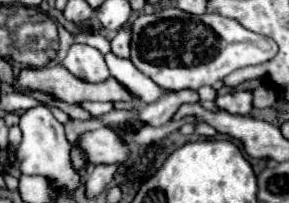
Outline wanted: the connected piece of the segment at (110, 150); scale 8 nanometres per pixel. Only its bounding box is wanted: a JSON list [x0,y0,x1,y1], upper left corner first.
[75,128,129,166]

